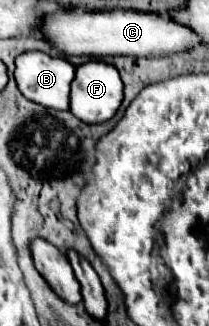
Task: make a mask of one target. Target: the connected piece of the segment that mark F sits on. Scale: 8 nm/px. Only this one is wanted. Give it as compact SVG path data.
M89 61L77 67L75 79L71 83L71 105L69 105L69 111L77 119L85 123L109 121L117 113L121 101L123 101L123 83L119 71L113 65L103 61Z

